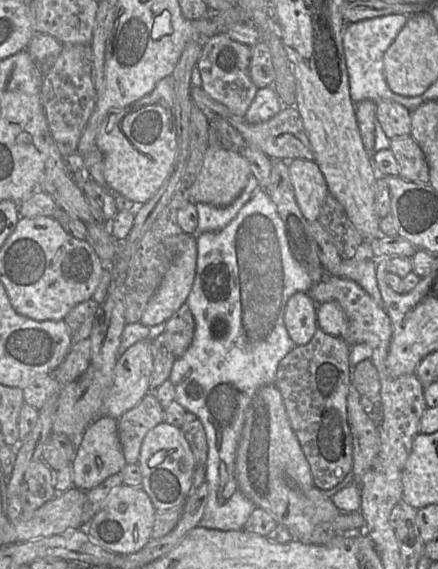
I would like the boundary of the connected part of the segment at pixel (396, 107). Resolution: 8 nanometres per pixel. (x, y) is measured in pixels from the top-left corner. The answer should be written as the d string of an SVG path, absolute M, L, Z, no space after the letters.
M392 100L376 104L376 119L389 139L411 133L411 111Z

